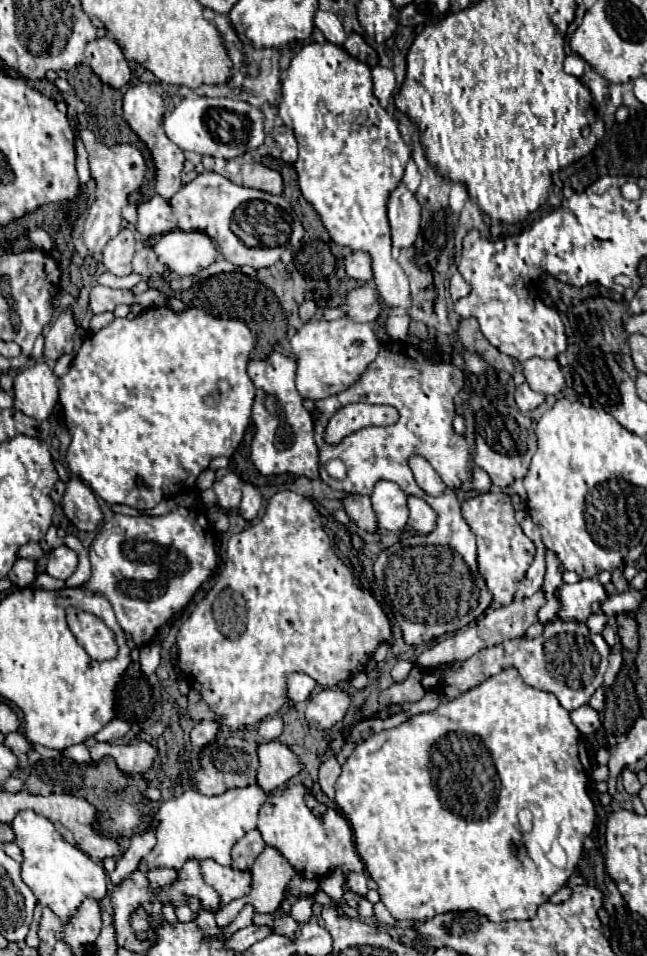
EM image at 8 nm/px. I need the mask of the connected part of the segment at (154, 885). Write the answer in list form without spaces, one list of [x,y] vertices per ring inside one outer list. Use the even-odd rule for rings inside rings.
[[[164,866],[148,868],[144,874],[148,876],[150,888],[154,890],[154,894],[158,894],[164,886],[170,886],[170,884],[178,878],[178,870],[174,870],[174,868],[164,868]]]

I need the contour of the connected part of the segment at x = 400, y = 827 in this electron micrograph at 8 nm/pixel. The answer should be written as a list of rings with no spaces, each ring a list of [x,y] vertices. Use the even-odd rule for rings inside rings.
[[[508,668],[488,678],[484,684],[468,690],[460,698],[444,702],[434,712],[418,714],[392,730],[382,730],[378,734],[372,734],[368,740],[358,744],[354,752],[350,754],[350,758],[346,760],[346,764],[342,766],[342,774],[336,782],[336,804],[340,810],[344,810],[346,818],[350,820],[354,836],[356,836],[358,854],[368,874],[376,880],[382,902],[386,904],[386,908],[396,920],[428,920],[436,916],[438,912],[456,912],[456,910],[476,910],[494,922],[502,922],[510,918],[530,920],[536,914],[538,906],[548,902],[550,896],[568,882],[568,878],[578,866],[578,860],[582,854],[582,842],[594,830],[596,810],[586,792],[586,782],[588,782],[586,768],[580,762],[580,732],[578,728],[574,728],[568,710],[560,706],[554,694],[526,686],[520,674],[514,668]],[[522,808],[532,812],[530,832],[520,828],[518,812]]]

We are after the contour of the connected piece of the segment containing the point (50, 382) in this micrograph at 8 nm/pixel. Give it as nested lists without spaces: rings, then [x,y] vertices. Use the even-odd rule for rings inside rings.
[[[34,364],[14,380],[14,408],[22,414],[46,420],[58,402],[56,376],[48,364]]]

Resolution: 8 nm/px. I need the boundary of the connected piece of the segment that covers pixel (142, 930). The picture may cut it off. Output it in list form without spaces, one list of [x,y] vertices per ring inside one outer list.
[[[138,908],[136,912],[132,912],[130,924],[132,924],[134,934],[136,934],[140,940],[148,940],[148,936],[150,936],[150,922],[148,922],[148,914],[146,914],[144,908]]]

